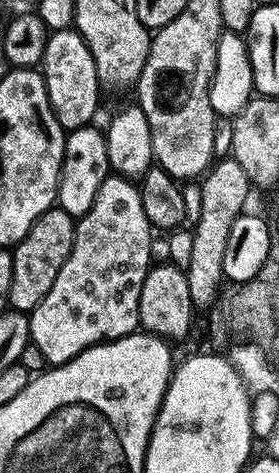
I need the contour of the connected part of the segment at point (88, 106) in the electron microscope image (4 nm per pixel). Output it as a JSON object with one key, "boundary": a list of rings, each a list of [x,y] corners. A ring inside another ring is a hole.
{"boundary":[[[68,28],[48,33],[41,73],[46,81],[50,106],[64,131],[70,132],[77,127],[86,126],[94,119],[92,117],[101,93],[97,64],[93,64],[93,56],[78,30]]]}

